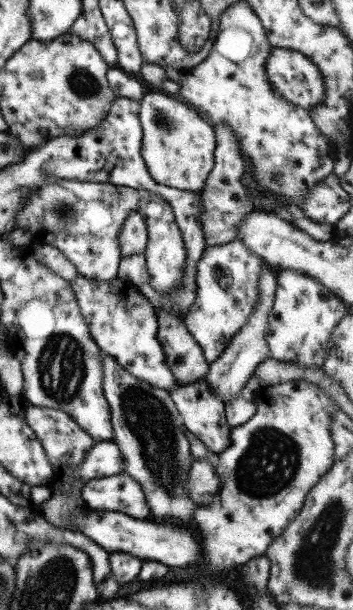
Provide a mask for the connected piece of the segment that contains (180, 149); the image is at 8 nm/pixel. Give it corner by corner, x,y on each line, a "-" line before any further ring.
154,88
140,100
139,120
142,128
141,154
155,182
173,189
201,193
214,167
217,138
205,117
175,98

